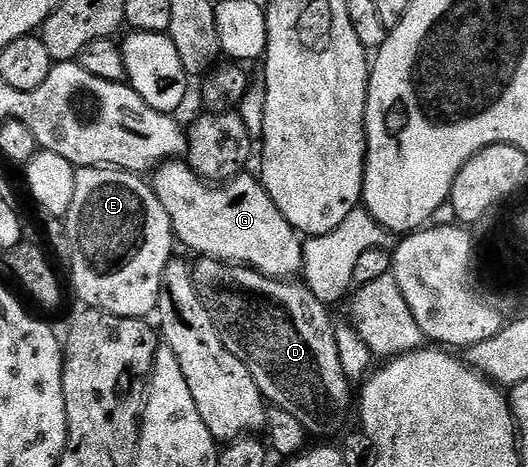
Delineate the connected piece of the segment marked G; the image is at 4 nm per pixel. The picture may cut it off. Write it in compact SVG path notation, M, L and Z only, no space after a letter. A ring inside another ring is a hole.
M180 158L162 163L153 177L152 189L167 217L171 217L176 242L190 247L194 256L252 267L273 279L288 280L302 274L305 265L302 236L279 213L260 178L252 179L249 173L242 173L224 185L212 187Z

